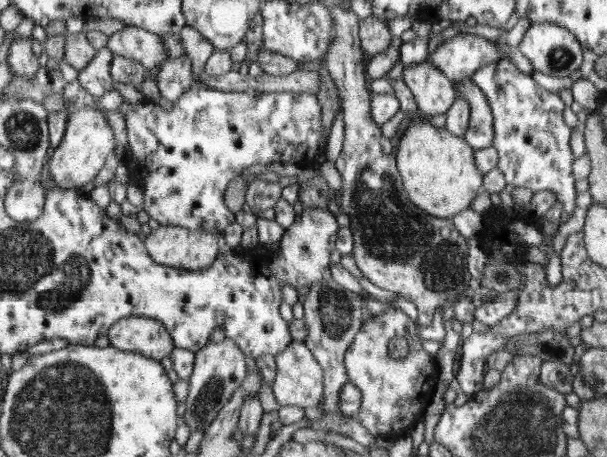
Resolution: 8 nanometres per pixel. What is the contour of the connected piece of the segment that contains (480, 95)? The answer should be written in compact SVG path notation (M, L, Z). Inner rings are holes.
M473 79L460 80L454 86L455 91L457 89L470 102L471 116L465 140L475 150L492 147L495 117L484 90Z

